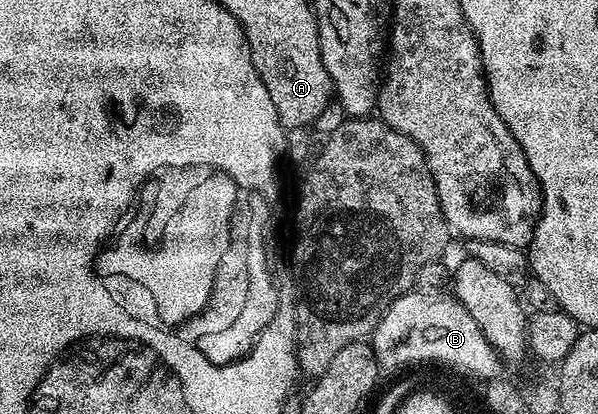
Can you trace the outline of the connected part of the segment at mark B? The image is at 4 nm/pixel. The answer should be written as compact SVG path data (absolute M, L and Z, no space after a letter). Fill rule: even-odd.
M411 290L396 297L379 318L372 333L372 343L378 361L385 361L392 370L398 370L401 364L414 364L417 360L435 360L438 364L451 364L459 368L458 372L467 377L488 381L495 379L501 373L498 371L504 367L502 357L488 342L488 338L484 338L472 314L468 314L461 302L446 290Z

